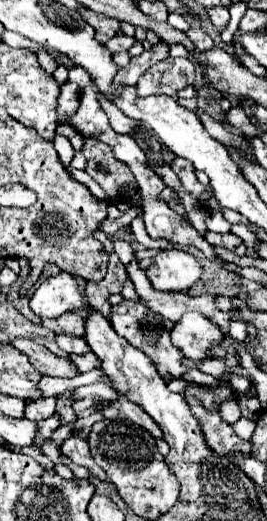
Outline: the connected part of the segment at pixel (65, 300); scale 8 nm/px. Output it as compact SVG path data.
M56 274L46 278L30 298L30 308L40 318L58 318L66 312L76 312L84 308L84 296L70 274Z

